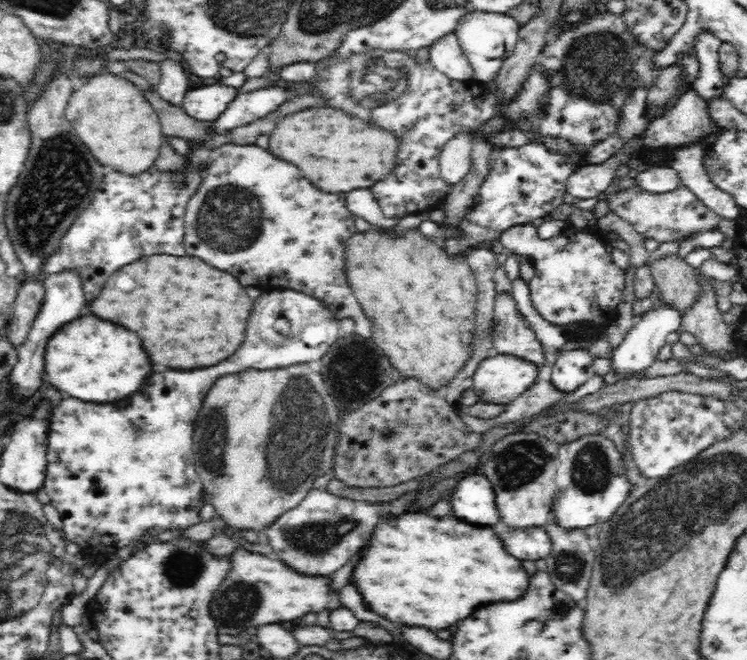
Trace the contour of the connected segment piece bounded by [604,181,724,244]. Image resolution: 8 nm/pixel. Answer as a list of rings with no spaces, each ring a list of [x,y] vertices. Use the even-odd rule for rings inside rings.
[[[682,181],[676,189],[669,192],[649,193],[634,186],[630,190],[621,190],[604,198],[607,199],[610,209],[618,211],[624,219],[632,221],[636,231],[661,243],[680,241],[682,244],[696,239],[703,233],[718,231],[724,220],[716,209],[704,203],[697,193]]]

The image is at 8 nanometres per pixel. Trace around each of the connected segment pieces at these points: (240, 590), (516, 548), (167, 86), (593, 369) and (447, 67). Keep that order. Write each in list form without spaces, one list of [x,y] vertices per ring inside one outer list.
[[[246,549],[236,550],[231,556],[233,572],[217,591],[211,605],[220,635],[238,635],[261,624],[301,621],[306,614],[332,613],[342,608],[342,598],[334,588],[331,573],[299,572],[282,559],[272,560]]]
[[[546,527],[530,528],[526,532],[506,532],[506,542],[510,544],[510,552],[524,560],[547,559],[554,552],[554,539]]]
[[[174,60],[159,63],[161,76],[156,86],[158,96],[174,107],[181,107],[184,92],[188,89],[188,76],[181,65]]]
[[[585,350],[561,352],[552,364],[550,382],[562,395],[575,392],[597,374],[599,365]]]
[[[455,32],[443,36],[430,46],[428,61],[453,79],[464,80],[473,76],[472,65]]]

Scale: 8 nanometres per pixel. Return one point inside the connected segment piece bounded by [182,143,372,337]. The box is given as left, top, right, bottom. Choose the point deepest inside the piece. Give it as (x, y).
(289, 234)

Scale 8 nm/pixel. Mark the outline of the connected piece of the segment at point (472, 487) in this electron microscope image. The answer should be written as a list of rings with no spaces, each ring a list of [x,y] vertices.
[[[483,476],[464,477],[450,494],[452,514],[470,524],[494,526],[500,520],[492,490],[490,482]]]

